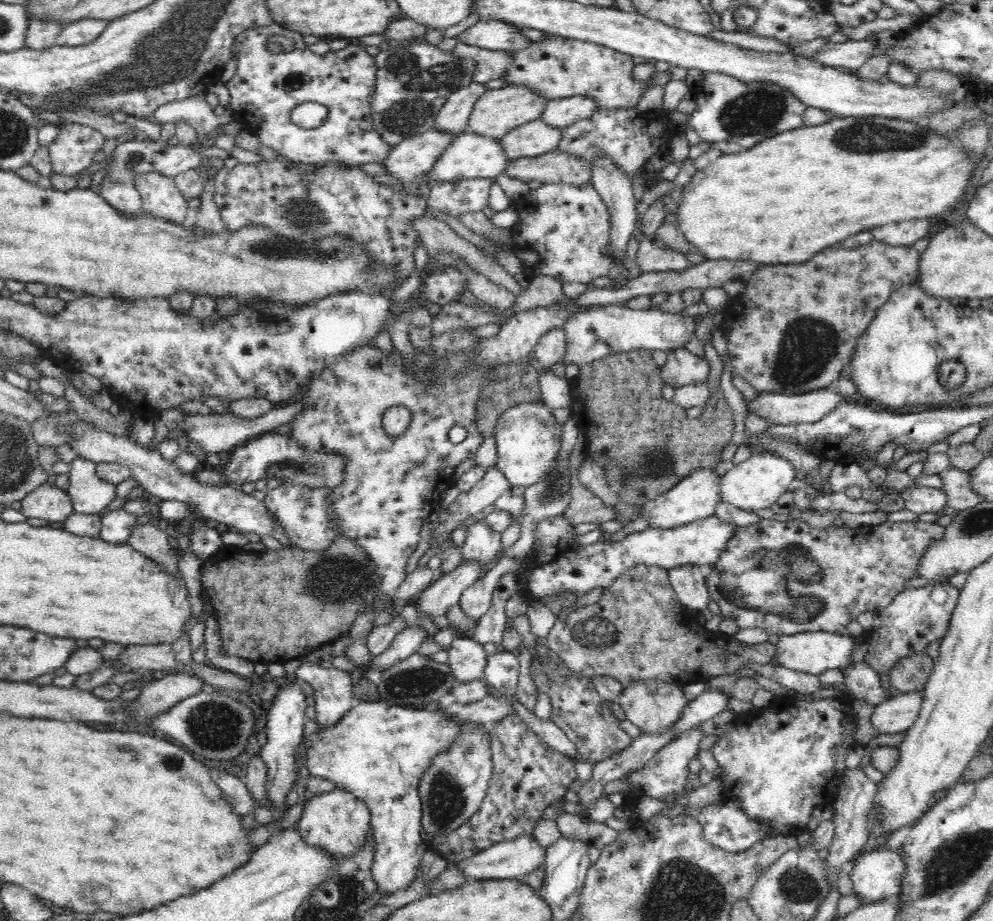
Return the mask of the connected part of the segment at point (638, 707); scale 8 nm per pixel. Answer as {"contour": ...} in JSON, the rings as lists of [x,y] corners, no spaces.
{"contour":[[[652,679],[634,680],[628,686],[624,686],[618,702],[627,719],[639,726],[641,732],[664,732],[680,718],[689,700],[684,697],[679,685]]]}

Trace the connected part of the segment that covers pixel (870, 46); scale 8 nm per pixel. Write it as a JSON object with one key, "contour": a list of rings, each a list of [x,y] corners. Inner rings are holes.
{"contour":[[[846,40],[831,42],[820,51],[815,60],[826,66],[840,68],[847,72],[856,72],[864,63],[868,62],[877,48],[876,40]]]}

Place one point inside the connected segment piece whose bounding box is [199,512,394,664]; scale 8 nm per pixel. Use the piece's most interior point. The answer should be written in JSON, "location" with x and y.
{"location":[277,605]}

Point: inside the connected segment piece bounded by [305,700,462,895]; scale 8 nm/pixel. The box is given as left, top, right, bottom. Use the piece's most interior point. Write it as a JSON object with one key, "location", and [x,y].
{"location":[376,751]}

